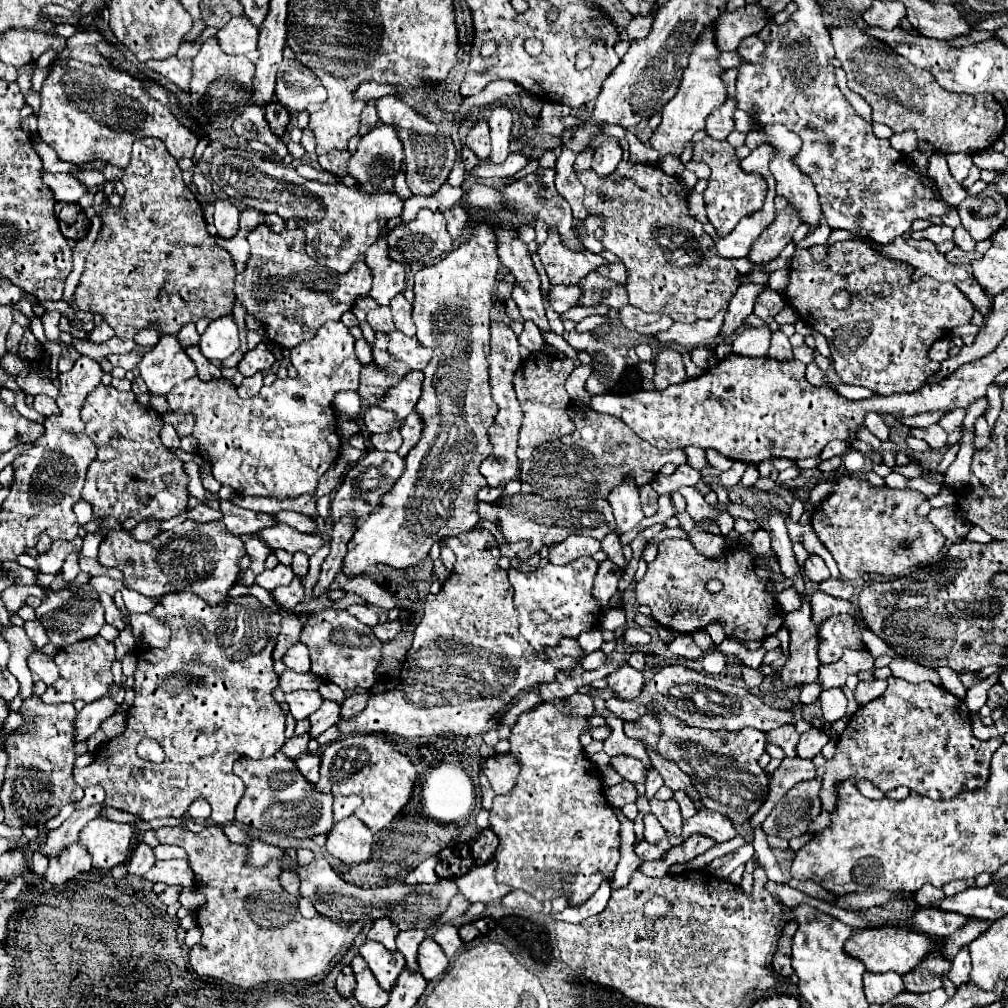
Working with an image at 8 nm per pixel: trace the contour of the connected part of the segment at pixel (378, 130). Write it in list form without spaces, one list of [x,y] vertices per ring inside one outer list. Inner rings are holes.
[[[373,127],[367,135],[361,137],[357,151],[351,155],[347,165],[347,175],[357,181],[357,189],[365,195],[373,193],[395,193],[395,175],[403,165],[403,143],[397,139],[397,131],[393,127]]]

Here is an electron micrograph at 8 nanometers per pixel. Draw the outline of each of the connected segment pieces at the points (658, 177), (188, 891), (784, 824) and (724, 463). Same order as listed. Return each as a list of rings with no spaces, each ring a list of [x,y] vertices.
[[[621,161],[619,167],[607,175],[597,177],[591,169],[577,173],[577,179],[585,187],[585,207],[591,215],[605,217],[603,223],[603,247],[617,255],[629,269],[627,293],[629,303],[645,313],[663,313],[673,321],[693,323],[697,319],[713,319],[717,311],[725,309],[735,295],[739,281],[739,271],[733,267],[731,259],[719,257],[713,239],[705,233],[703,225],[695,221],[689,213],[689,189],[681,179],[669,177],[657,165],[643,165],[633,161]]]
[[[185,887],[181,891],[181,895],[179,895],[179,901],[181,901],[181,905],[185,909],[193,911],[193,907],[197,907],[197,903],[201,903],[201,905],[205,903],[205,897],[203,895],[197,895],[197,891],[193,891],[193,887]]]
[[[811,779],[793,787],[769,813],[763,823],[767,835],[793,839],[807,833],[809,823],[821,813],[821,779]]]
[[[705,449],[705,457],[707,457],[709,467],[719,469],[719,471],[725,471],[725,469],[729,469],[729,467],[733,465],[731,459],[727,459],[725,455],[721,455],[721,453],[715,451],[715,449]]]

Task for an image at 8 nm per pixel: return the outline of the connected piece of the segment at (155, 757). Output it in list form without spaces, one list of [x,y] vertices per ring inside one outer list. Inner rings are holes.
[[[143,739],[139,745],[137,745],[137,755],[145,761],[151,761],[151,763],[163,763],[165,761],[165,751],[163,747],[153,741],[153,739]]]

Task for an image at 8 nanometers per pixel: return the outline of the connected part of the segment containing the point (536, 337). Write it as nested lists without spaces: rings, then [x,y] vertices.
[[[525,321],[523,325],[525,325],[525,327],[523,327],[523,333],[519,335],[519,343],[521,343],[523,347],[527,347],[529,351],[539,349],[545,341],[543,341],[541,333],[537,331],[537,325],[535,325],[535,323],[529,323],[529,321]]]

